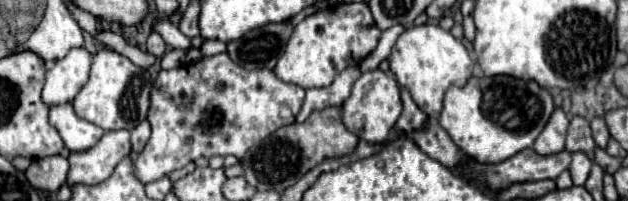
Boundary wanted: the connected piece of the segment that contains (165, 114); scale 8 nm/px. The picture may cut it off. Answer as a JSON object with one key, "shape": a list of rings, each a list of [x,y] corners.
{"shape":[[[227,54],[203,56],[193,64],[193,72],[187,68],[161,70],[153,84],[147,116],[151,138],[135,160],[137,178],[143,184],[159,180],[199,156],[233,154],[243,158],[249,148],[277,128],[293,124],[303,100],[305,90],[301,86],[279,80],[269,68],[245,70],[233,64]]]}

